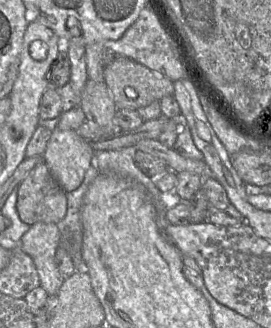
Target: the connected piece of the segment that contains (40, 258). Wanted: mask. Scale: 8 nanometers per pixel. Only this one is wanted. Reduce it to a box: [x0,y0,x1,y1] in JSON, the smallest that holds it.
[20,223,64,297]

